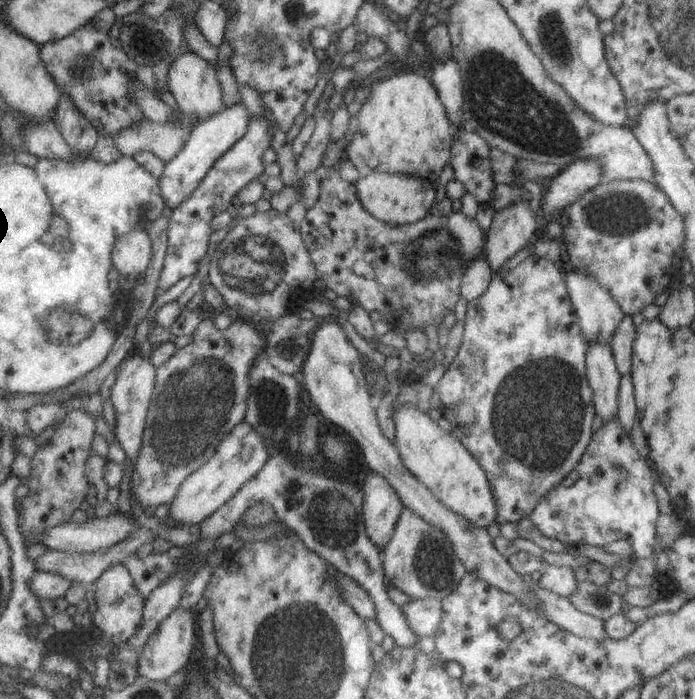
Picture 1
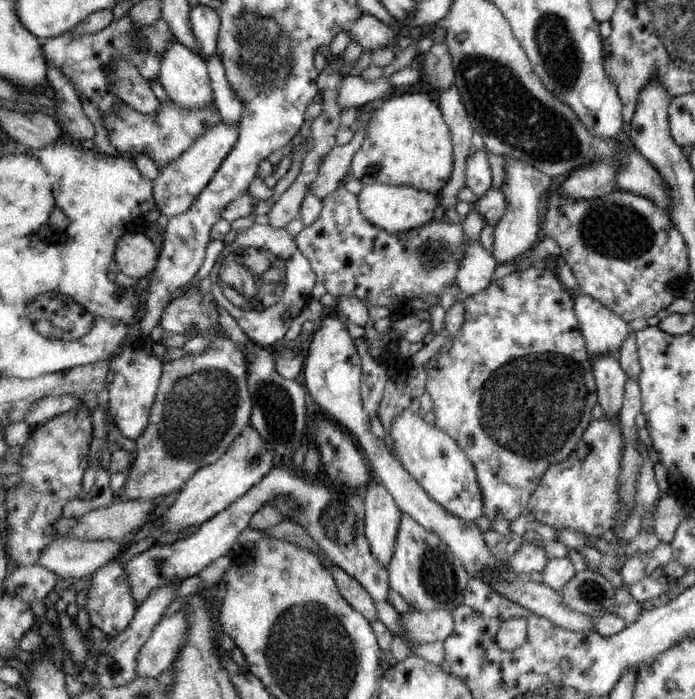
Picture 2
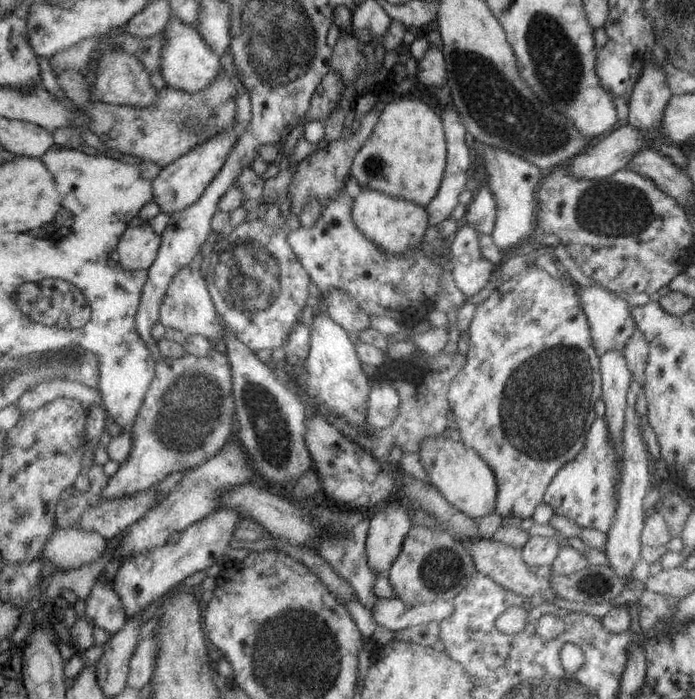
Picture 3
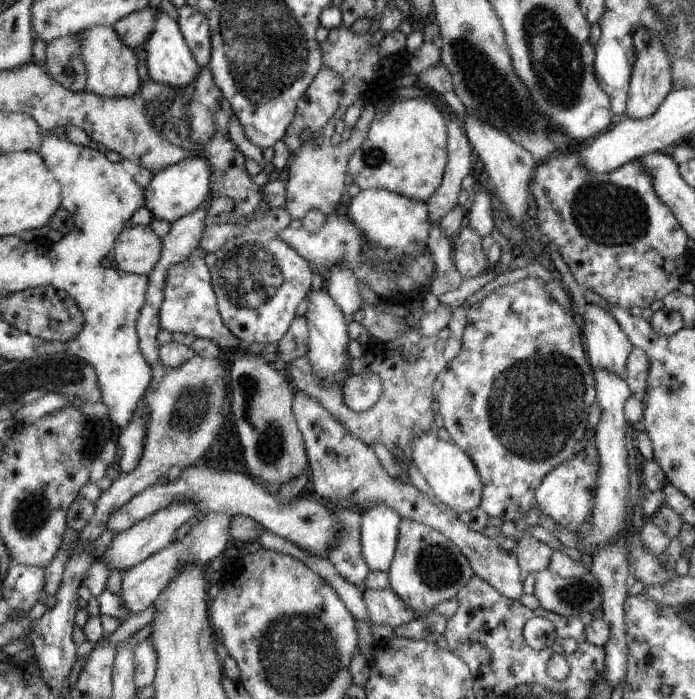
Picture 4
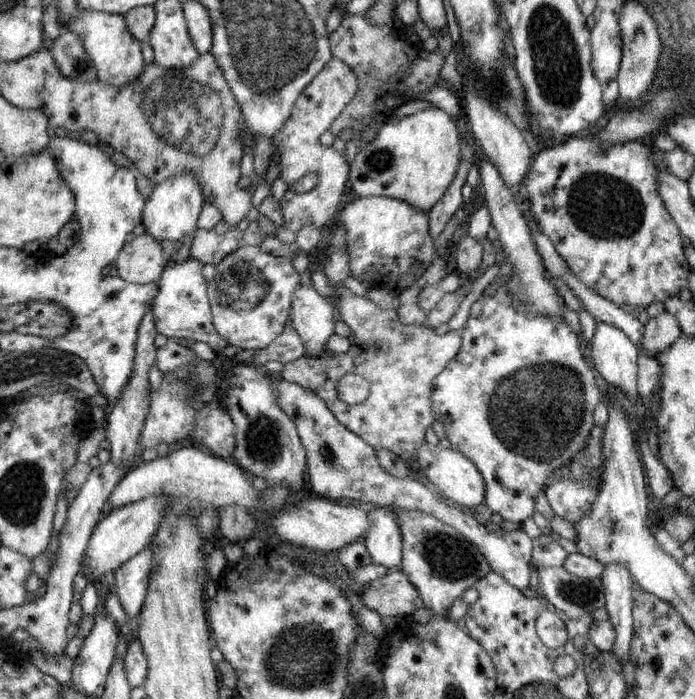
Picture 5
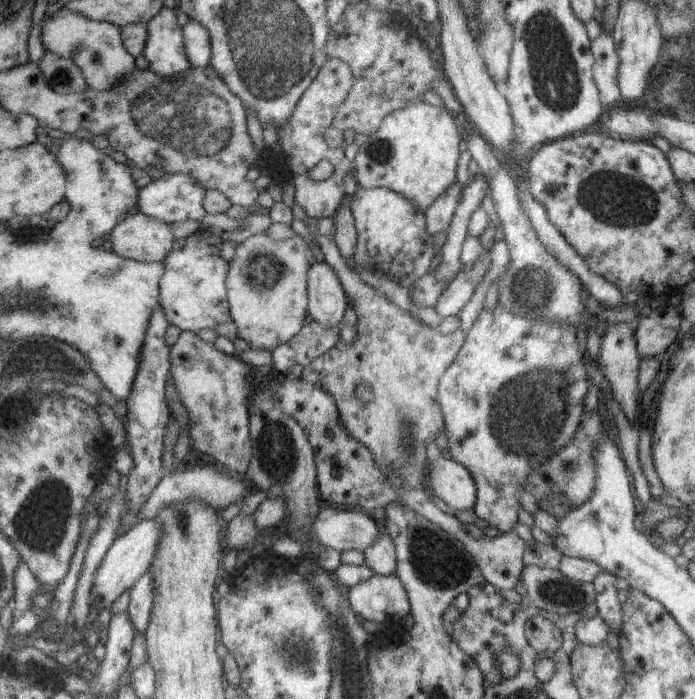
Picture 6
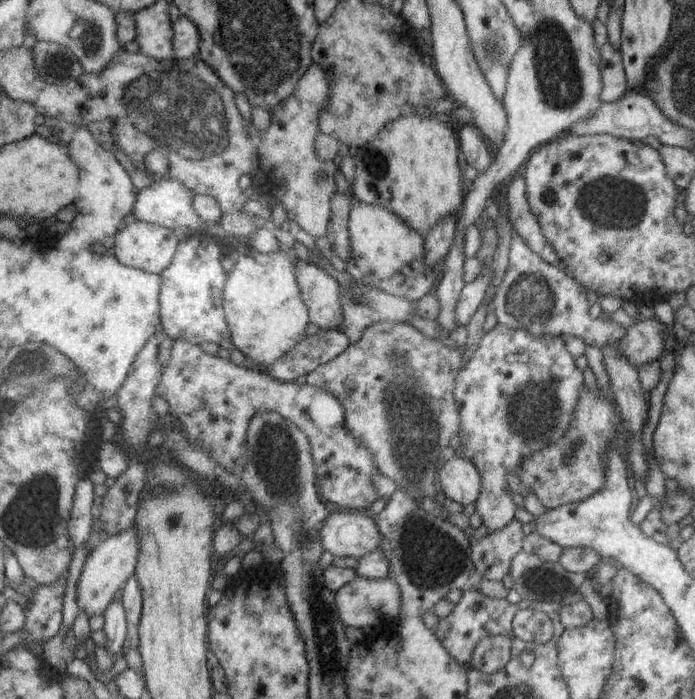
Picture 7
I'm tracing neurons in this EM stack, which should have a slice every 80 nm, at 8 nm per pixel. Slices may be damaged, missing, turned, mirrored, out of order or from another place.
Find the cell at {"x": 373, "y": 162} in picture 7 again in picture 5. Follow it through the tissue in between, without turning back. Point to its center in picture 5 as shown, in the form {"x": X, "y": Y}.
{"x": 416, "y": 159}

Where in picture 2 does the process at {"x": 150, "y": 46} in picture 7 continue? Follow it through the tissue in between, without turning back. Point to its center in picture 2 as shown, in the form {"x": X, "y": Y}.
{"x": 183, "y": 75}

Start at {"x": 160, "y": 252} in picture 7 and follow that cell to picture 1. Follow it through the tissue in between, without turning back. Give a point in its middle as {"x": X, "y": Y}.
{"x": 132, "y": 253}

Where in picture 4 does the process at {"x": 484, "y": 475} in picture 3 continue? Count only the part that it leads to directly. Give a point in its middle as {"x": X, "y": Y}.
{"x": 449, "y": 471}

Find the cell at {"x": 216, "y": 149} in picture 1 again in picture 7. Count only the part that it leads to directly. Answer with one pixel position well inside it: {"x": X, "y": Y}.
{"x": 170, "y": 204}

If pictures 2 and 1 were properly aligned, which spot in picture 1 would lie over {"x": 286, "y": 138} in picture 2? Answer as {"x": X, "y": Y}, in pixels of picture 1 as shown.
{"x": 285, "y": 126}

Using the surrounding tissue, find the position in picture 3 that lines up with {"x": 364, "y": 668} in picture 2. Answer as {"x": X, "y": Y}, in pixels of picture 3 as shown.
{"x": 351, "y": 661}

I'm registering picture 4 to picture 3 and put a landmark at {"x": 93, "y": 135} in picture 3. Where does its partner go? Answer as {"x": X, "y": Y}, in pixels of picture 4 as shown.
{"x": 89, "y": 132}

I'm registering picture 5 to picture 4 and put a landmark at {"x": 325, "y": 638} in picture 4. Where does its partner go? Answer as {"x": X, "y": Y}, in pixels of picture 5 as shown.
{"x": 333, "y": 637}

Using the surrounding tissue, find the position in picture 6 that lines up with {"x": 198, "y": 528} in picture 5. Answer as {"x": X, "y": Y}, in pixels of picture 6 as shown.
{"x": 210, "y": 537}

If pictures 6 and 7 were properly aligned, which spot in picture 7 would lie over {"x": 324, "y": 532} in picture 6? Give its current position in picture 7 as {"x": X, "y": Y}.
{"x": 318, "y": 535}

